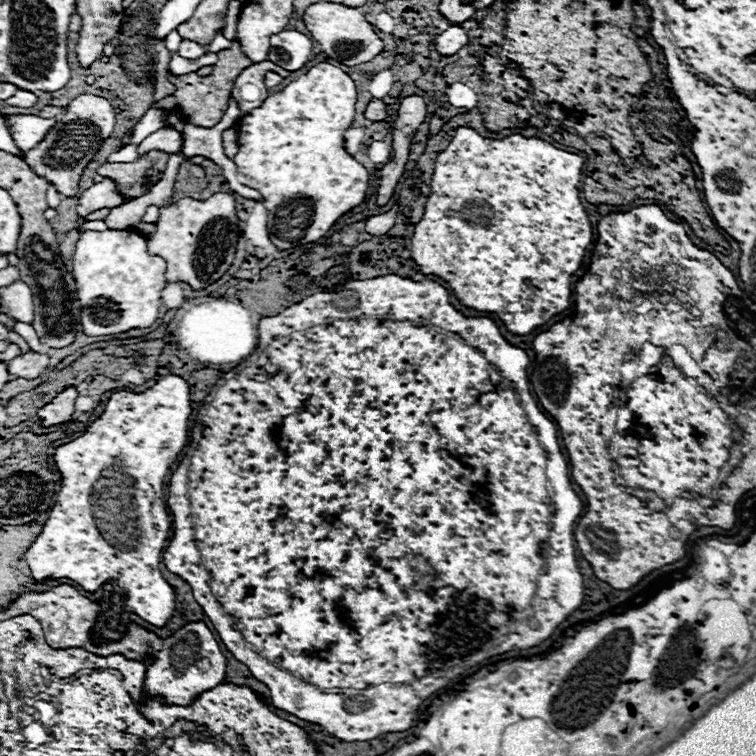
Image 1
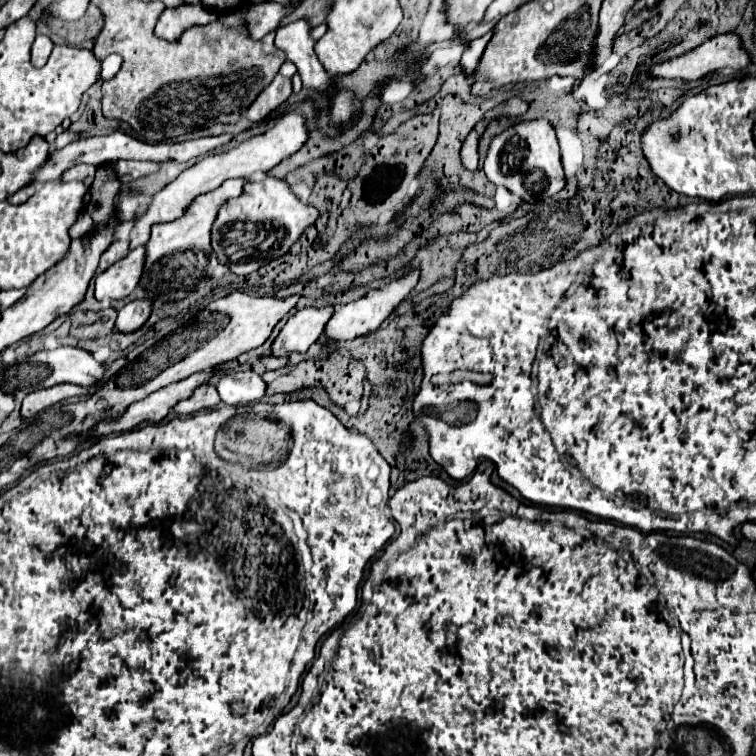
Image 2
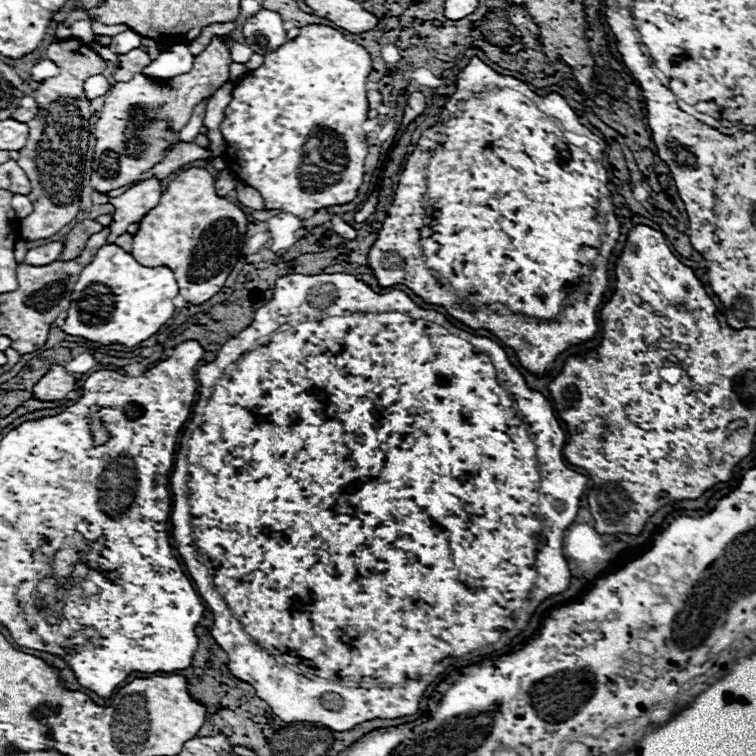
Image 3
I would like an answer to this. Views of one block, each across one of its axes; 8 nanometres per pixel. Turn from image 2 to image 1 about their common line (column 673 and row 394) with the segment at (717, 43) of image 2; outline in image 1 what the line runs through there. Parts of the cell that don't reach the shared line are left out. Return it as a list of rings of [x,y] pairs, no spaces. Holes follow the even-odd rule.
[[[66,388],[62,394],[58,394],[48,406],[42,406],[38,410],[38,418],[40,418],[40,426],[48,428],[54,424],[64,424],[72,420],[74,414],[74,402],[78,398],[76,388]]]

